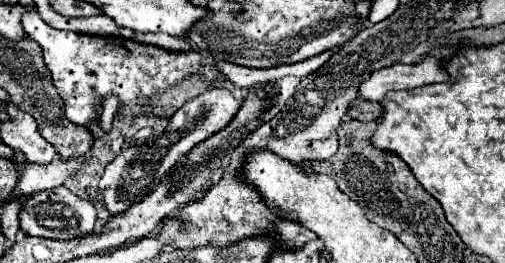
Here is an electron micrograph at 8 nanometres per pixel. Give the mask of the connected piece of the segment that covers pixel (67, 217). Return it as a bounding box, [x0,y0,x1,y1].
[20,187,96,241]

